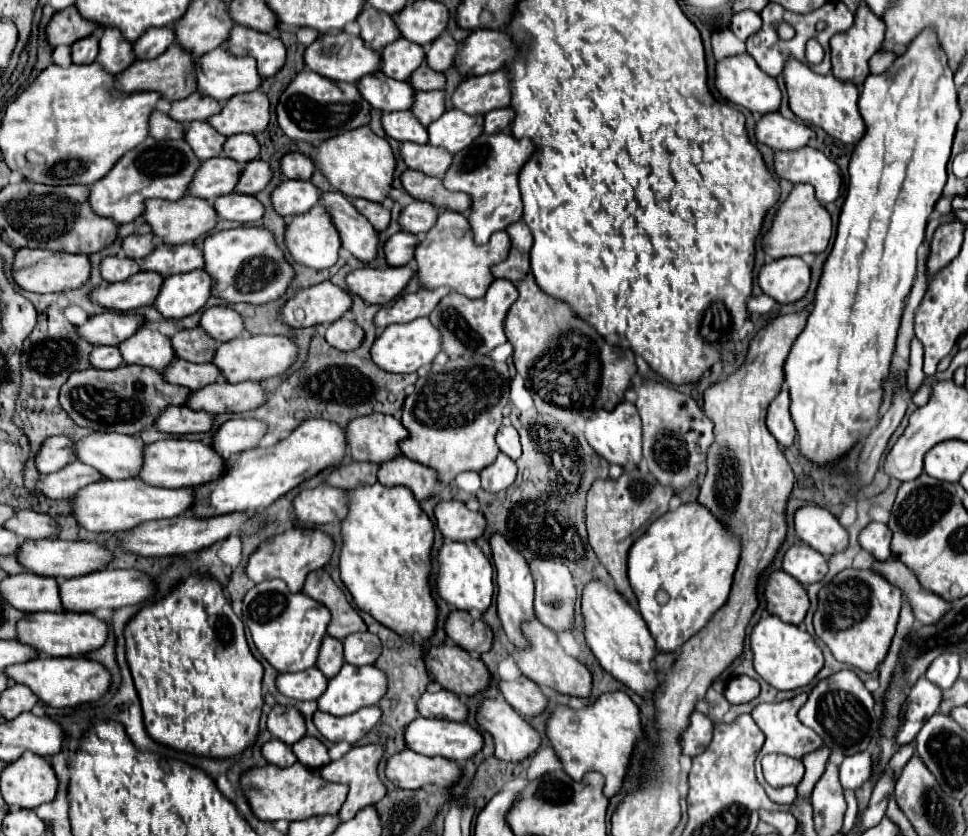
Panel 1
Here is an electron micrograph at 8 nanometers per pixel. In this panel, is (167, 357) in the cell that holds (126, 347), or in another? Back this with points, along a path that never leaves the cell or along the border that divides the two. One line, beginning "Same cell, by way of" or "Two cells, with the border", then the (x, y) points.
Same cell, by way of (146, 355)

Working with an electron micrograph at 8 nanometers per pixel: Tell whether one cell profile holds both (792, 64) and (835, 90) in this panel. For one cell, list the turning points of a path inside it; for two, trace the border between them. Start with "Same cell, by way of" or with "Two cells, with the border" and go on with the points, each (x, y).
Same cell, by way of (813, 80)

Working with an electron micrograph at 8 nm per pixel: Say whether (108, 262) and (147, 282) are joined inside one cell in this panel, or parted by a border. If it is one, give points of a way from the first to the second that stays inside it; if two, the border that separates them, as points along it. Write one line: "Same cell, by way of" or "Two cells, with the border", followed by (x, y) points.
Two cells, with the border (105, 284), (125, 281), (125, 279), (132, 277), (133, 275), (135, 275), (135, 273), (138, 273), (142, 270)

